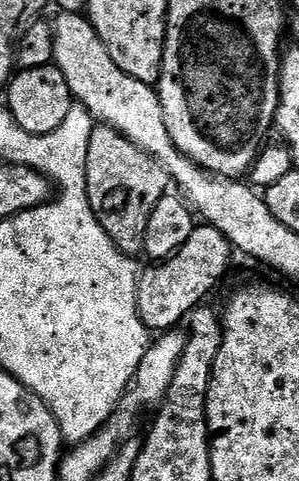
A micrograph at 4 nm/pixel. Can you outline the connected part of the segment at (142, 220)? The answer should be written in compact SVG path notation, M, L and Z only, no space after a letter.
M98 124L88 146L88 198L92 210L98 216L104 234L126 256L143 255L144 230L148 230L148 218L156 210L156 202L168 194L170 175L164 166L157 164L144 150L140 150L126 136L121 136L108 124Z

